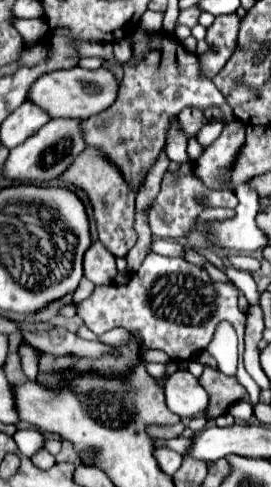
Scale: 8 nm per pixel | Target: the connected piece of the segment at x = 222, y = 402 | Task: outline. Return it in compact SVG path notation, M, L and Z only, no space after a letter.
M204 366L204 372L200 376L200 386L210 396L208 408L204 412L208 416L208 420L216 420L218 416L226 414L226 410L234 402L238 402L246 396L246 388L240 386L236 382L236 378L230 378L212 366Z

